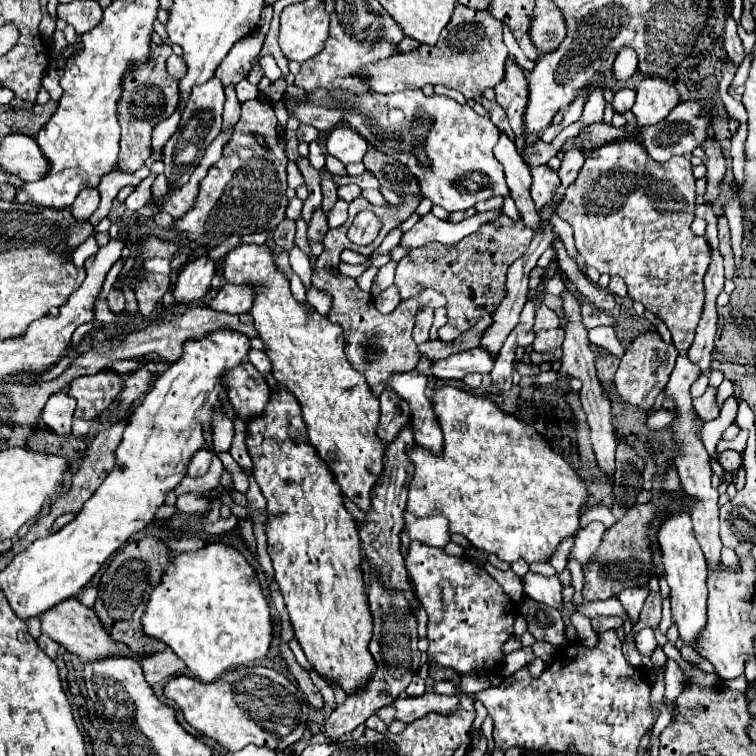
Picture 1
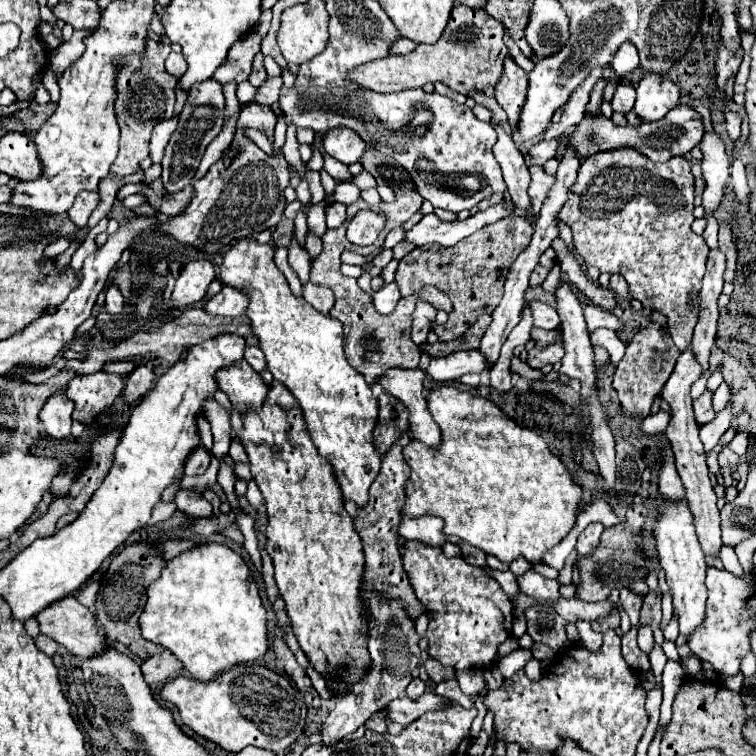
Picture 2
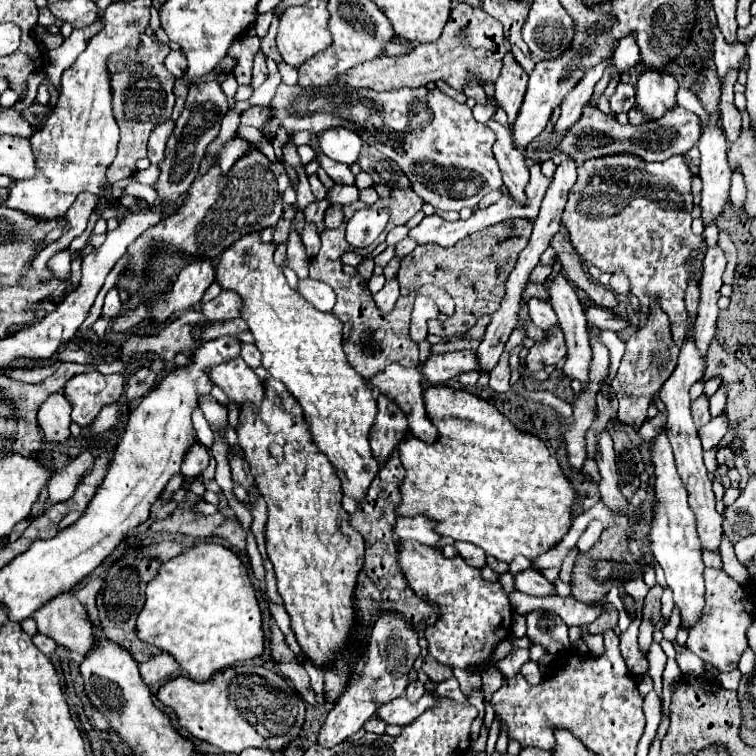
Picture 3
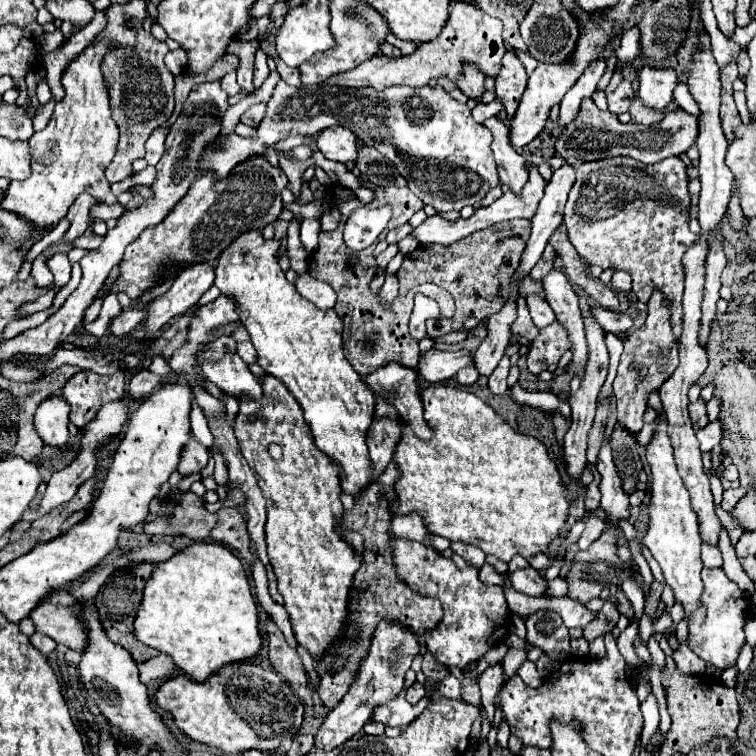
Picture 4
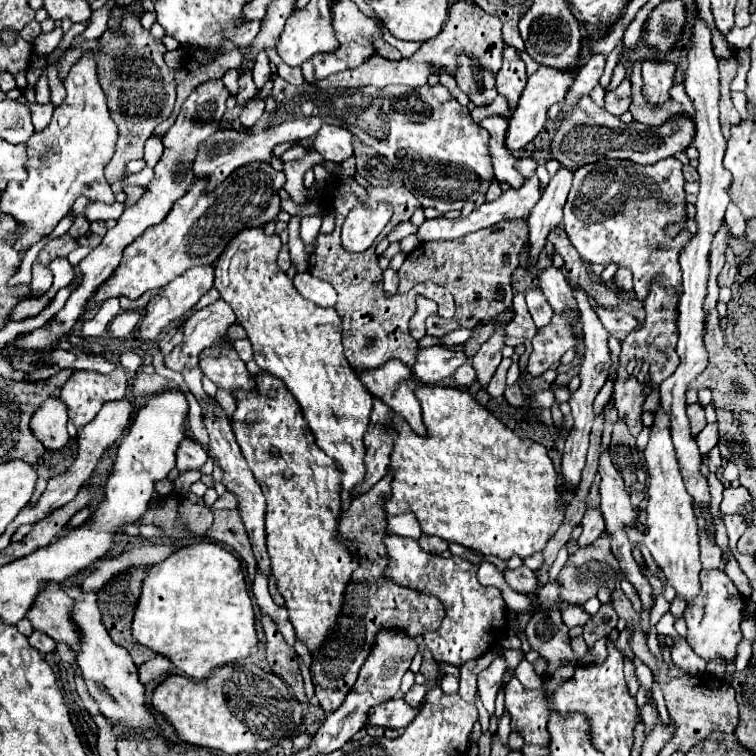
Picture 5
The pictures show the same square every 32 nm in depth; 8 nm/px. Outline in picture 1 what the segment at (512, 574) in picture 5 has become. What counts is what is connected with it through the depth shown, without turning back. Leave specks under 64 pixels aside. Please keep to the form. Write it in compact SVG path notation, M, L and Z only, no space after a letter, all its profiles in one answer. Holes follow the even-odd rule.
M528 572L526 576L522 576L522 586L524 586L524 594L532 596L536 602L542 602L546 606L558 608L562 604L562 584L556 576L546 578L534 572Z

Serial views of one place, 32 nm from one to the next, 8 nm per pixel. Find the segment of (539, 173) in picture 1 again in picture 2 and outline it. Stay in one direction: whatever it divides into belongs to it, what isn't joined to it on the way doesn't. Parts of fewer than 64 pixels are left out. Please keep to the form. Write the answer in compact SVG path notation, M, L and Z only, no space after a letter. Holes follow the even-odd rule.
M532 164L530 166L530 174L532 174L532 180L530 180L530 186L528 186L528 196L530 196L530 208L528 210L522 210L522 208L514 208L514 216L538 216L544 200L546 200L546 194L548 194L548 188L552 188L552 180L554 176L548 176L542 166L538 164Z

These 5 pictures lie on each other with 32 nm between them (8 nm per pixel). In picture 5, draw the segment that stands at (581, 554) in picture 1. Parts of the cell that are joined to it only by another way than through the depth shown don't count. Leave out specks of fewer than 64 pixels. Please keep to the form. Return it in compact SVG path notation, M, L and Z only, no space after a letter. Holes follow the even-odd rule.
M588 508L580 524L582 524L582 534L578 538L578 546L586 548L604 532L604 520L600 508Z

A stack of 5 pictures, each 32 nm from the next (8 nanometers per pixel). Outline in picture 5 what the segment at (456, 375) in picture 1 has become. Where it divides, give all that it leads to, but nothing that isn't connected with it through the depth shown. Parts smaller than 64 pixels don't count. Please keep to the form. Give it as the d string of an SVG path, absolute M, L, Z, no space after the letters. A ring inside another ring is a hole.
M418 346L416 362L412 364L410 370L412 376L418 378L420 382L434 384L452 376L452 372L456 372L456 368L466 360L468 358L464 356L464 352L452 352L442 346L428 346L428 348Z

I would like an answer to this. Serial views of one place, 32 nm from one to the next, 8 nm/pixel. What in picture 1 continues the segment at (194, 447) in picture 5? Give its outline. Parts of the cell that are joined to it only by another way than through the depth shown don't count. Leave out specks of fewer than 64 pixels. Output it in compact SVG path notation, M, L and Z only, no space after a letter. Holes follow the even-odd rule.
M200 450L196 452L196 456L192 456L190 464L188 464L188 476L204 476L206 470L210 468L210 462L212 462L212 450Z

